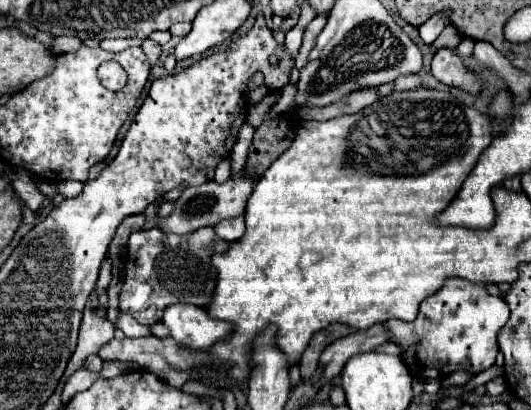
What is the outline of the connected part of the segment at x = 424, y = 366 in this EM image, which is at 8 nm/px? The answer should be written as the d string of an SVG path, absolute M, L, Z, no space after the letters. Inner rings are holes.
M451 277L435 295L421 303L419 315L413 323L391 319L387 325L393 331L393 341L403 351L403 361L411 367L411 373L423 381L447 377L459 369L473 373L489 369L499 353L497 333L507 319L509 307L501 297L489 295L485 285Z

